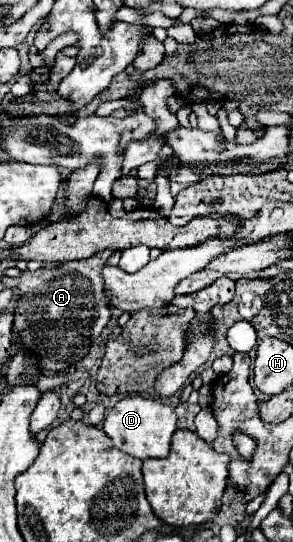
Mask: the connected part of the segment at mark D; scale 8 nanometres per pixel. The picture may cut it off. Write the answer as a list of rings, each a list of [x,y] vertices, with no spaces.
[[[126,396],[106,414],[104,432],[122,452],[130,456],[136,456],[140,460],[166,458],[170,454],[172,434],[176,432],[176,412],[170,406],[152,398]]]

